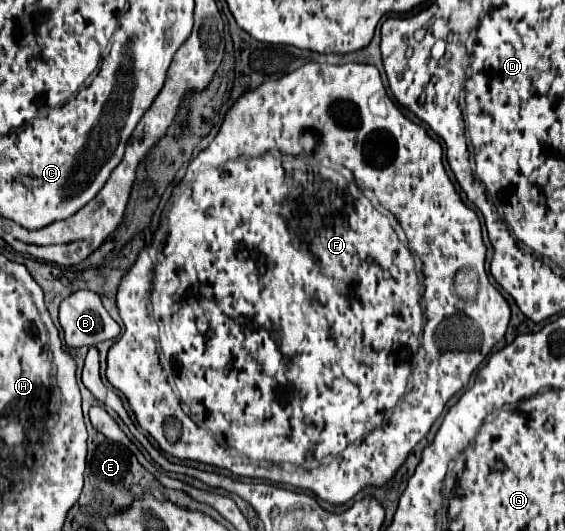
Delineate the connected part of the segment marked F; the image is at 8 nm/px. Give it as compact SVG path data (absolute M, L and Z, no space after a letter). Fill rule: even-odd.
M310 62L310 64L306 64L306 66L302 66L302 68L298 68L298 70L294 70L294 72L290 72L290 74L286 74L286 76L282 76L282 78L280 78L280 80L276 80L276 82L264 82L264 84L262 84L262 86L258 86L258 88L256 88L256 90L250 90L250 92L246 92L246 94L244 94L244 96L242 96L242 98L240 98L240 100L238 100L238 102L236 102L236 104L234 104L234 106L232 106L232 108L230 108L230 112L228 112L228 114L226 114L226 118L224 118L224 122L222 122L222 126L220 126L220 132L218 132L218 134L216 134L216 138L214 138L214 140L212 140L212 142L210 142L210 146L208 146L208 148L206 148L206 150L202 150L202 152L200 152L200 154L198 154L198 156L196 156L196 158L194 158L194 160L192 160L192 164L190 164L190 166L188 166L188 172L186 172L186 175L185 175L185 176L184 176L184 178L183 178L183 179L182 179L182 181L180 181L180 182L179 182L179 184L178 184L178 185L177 185L177 186L176 186L176 187L175 187L175 188L174 188L174 189L173 189L173 191L172 191L172 195L171 195L171 197L170 197L170 199L169 199L169 203L167 203L167 204L166 204L166 206L165 206L165 208L164 208L164 210L163 210L163 212L162 212L162 216L161 216L161 222L160 222L160 224L159 224L159 226L158 226L158 228L157 228L157 229L156 229L156 231L155 231L155 232L154 232L154 233L153 233L153 235L152 235L152 240L151 240L151 243L150 243L150 244L149 244L149 245L148 245L148 246L147 246L147 252L140 252L140 256L138 256L138 260L136 260L136 262L134 262L134 266L132 266L132 268L130 268L130 270L128 270L128 272L126 272L126 276L124 276L124 278L122 278L122 284L120 284L120 288L118 288L118 296L116 296L116 304L118 304L118 310L120 310L120 318L122 318L122 322L124 322L124 328L126 328L126 330L124 330L124 334L122 334L122 336L120 336L120 338L118 338L118 340L116 340L116 342L114 342L114 346L112 346L112 348L110 348L110 350L108 350L108 370L106 370L106 376L108 376L108 380L110 380L110 382L112 382L112 384L114 384L114 386L116 386L116 388L118 388L118 390L120 390L120 392L122 392L122 394L124 394L124 396L126 396L126 398L128 398L128 402L130 402L130 406L132 406L132 410L134 410L134 414L136 414L136 420L138 420L138 424L140 424L140 426L142 426L142 428L144 428L144 430L146 430L146 432L148 432L148 434L152 434L152 436L154 436L154 440L156 440L156 442L158 442L158 444L160 444L160 448L162 448L162 450L164 450L164 452L166 452L166 454L168 454L168 456L174 456L174 458L178 458L178 460L198 460L198 462L206 462L206 464L216 464L216 466L222 466L222 468L226 468L226 470L230 470L230 472L232 472L232 474L236 474L236 476L252 476L252 478L264 478L264 480L270 480L270 482L280 482L280 484L290 484L290 486L296 486L296 488L306 488L306 490L312 490L312 492L314 492L314 494L316 494L316 496L318 496L318 498L322 498L322 500L328 500L328 502L330 502L330 504L344 504L344 502L348 502L348 500L350 500L350 498L352 498L352 496L354 496L354 494L356 494L356 492L360 492L360 490L362 490L362 488L364 488L364 486L368 486L368 484L372 484L372 486L382 486L382 484L386 484L386 482L388 482L388 480L390 480L390 478L392 478L392 476L394 476L394 472L396 472L396 470L398 470L398 468L400 468L400 466L402 466L402 464L404 464L404 460L406 460L406 458L408 458L408 454L410 454L410 452L412 452L412 448L414 448L414 444L418 444L418 442L420 442L420 440L422 440L422 438L424 438L424 436L426 436L426 434L428 434L428 430L430 430L430 428L432 428L432 424L434 424L434 422L436 422L436 418L438 418L438 416L440 416L440 414L442 414L442 410L444 410L444 406L446 406L446 402L448 402L448 400L450 400L450 398L452 398L452 394L456 394L456 392L458 392L458 390L462 390L462 388L464 388L464 386L466 386L466 384L468 384L468 380L470 380L470 374L472 374L472 372L474 372L474 370L476 370L476 368L478 368L478 364L480 364L480 362L482 362L482 360L484 360L484 358L486 358L486 356L488 356L488 352L490 352L490 350L492 350L492 346L494 346L494 344L496 344L496 342L500 342L500 340L502 340L502 338L504 338L504 332L506 332L506 328L508 328L508 325L509 325L509 322L510 322L510 317L511 317L511 309L510 309L510 306L509 306L509 304L508 304L508 302L506 302L506 298L504 298L504 296L502 296L502 294L500 294L500 292L498 292L498 290L496 290L496 288L494 288L494 286L492 286L492 284L490 284L490 280L488 280L488 276L486 276L486 272L484 272L484 260L486 260L486 246L484 246L484 244L482 244L482 226L480 226L480 220L478 220L478 214L476 214L476 212L474 212L474 210L472 210L472 208L470 208L470 206L466 206L466 204L464 204L464 202L462 202L462 198L460 198L460 194L458 194L458 192L456 192L456 188L454 188L454 184L452 184L452 182L450 182L450 178L448 178L448 174L446 174L446 170L444 170L444 164L442 164L442 146L440 146L440 142L438 142L438 140L434 140L434 138L430 138L430 136L428 136L428 134L426 134L426 130L424 130L424 128L422 128L422 126L418 126L418 124L414 124L414 122L410 122L410 120L408 120L408 118L406 118L406 116L404 116L404 114L402 114L402 112L400 112L400 110L398 110L398 108L396 108L396 104L394 104L394 102L392 102L392 100L390 100L390 98L388 98L388 94L386 94L386 88L384 88L384 84L382 84L382 78L380 78L380 72L378 72L378 68L376 68L376 66L372 66L372 64L356 64L356 62L352 62L352 64L342 64L342 66L334 66L334 64L318 64L318 62ZM376 94L378 94L378 96L380 96L380 98L382 98L382 100L380 100L380 102L378 102L378 106L374 106L374 108L372 108L372 96L376 96ZM304 132L310 132L310 134L314 134L314 138L316 138L316 150L314 150L314 152L312 152L312 154L306 154L306 152L304 152L304 150L302 150L302 146L300 146L300 142L298 142L298 136L300 136L300 134L304 134ZM326 152L336 152L336 160L338 160L338 166L342 166L342 168L348 168L348 170L352 170L352 172L354 172L354 176L356 176L356 184L358 184L358 186L356 186L356 184L354 184L354 182L350 182L350 180L346 180L346 178L345 178L345 171L344 171L344 170L341 170L341 171L342 171L342 175L340 175L340 173L339 173L339 172L336 172L336 166L334 166L334 164L324 164L324 162L330 162L330 158L326 158ZM154 244L158 244L158 245L161 245L161 250L160 250L160 254L158 254L158 255L157 255L157 262L156 262L156 263L154 263L154 264L155 264L155 267L154 267L154 264L152 264L152 260L150 260L150 256L148 256L148 254L149 254L149 248L150 248L150 246L151 246L151 245L154 245ZM412 256L413 256L413 257L414 257L414 258L415 258L415 256L418 256L418 257L419 257L419 258L420 258L420 260L422 260L422 276L424 276L424 280L422 280L422 284L424 284L424 294L422 294L422 300L424 300L424 314L426 314L426 326L424 326L424 324L422 324L422 306L420 306L420 294L418 294L418 290L420 290L420 280L418 280L418 276L416 276L416 270L414 270L414 258L412 258ZM460 268L472 268L472 270L474 270L474 272L476 272L476 274L478 274L478 278L480 278L480 294L478 294L478 298L476 298L476 300L462 300L462 298L458 298L458 296L456 296L456 294L454 294L454 290L452 290L452 288L454 288L454 274L456 274L456 272L458 272L458 270L460 270ZM158 346L160 346L160 352L162 352L162 354L164 354L164 356L168 356L168 360L170 360L170 364L172 364L172 374L174 374L174 386L172 386L172 384L170 384L170 380L168 380L168 374L166 374L166 372L164 372L164 368L162 368L162 364L160 364L160 360L158 360ZM410 348L419 348L419 350L418 350L418 351L417 351L417 353L416 353L416 354L415 354L415 355L414 355L414 356L413 356L413 357L412 357L412 356L410 356ZM440 376L448 376L448 378L450 378L450 380L448 380L448 392L442 392L442 394L440 394ZM228 448L230 448L230 450L236 450L236 452L238 452L238 454L240 454L240 456L244 456L244 458L248 458L248 460L250 460L250 462L260 462L260 464L276 464L276 466L302 466L302 468L306 468L306 470L294 470L294 474L286 474L286 470L262 470L262 466L250 466L250 462L242 462L242 458L234 458L234 454L230 454L230 450L228 450ZM308 460L316 460L316 466L312 466L312 468L310 468L310 466L308 466Z

